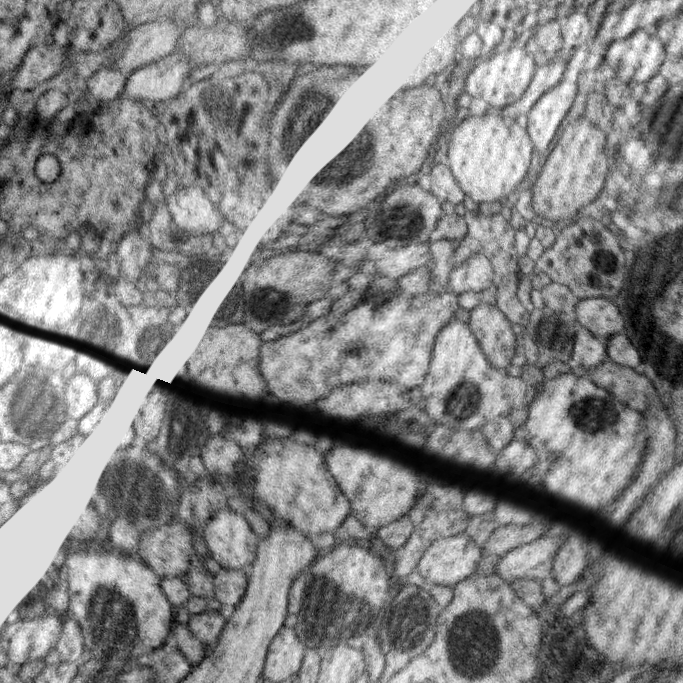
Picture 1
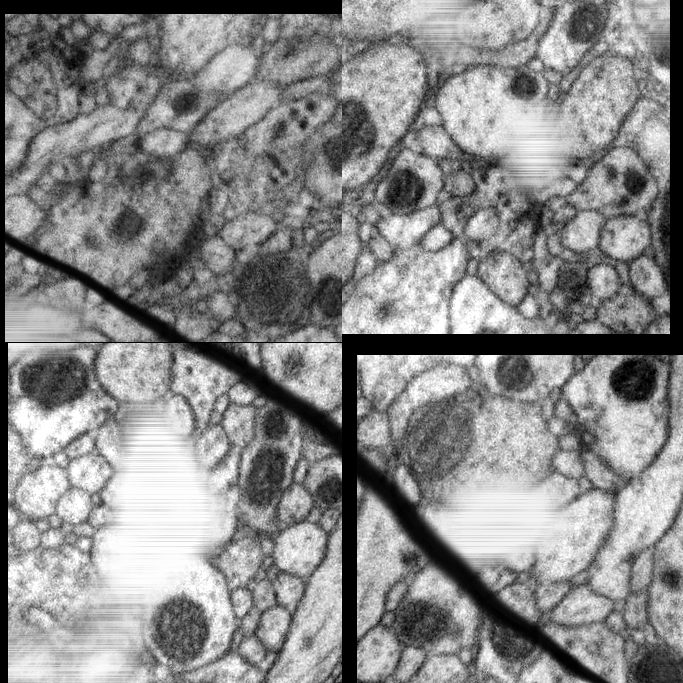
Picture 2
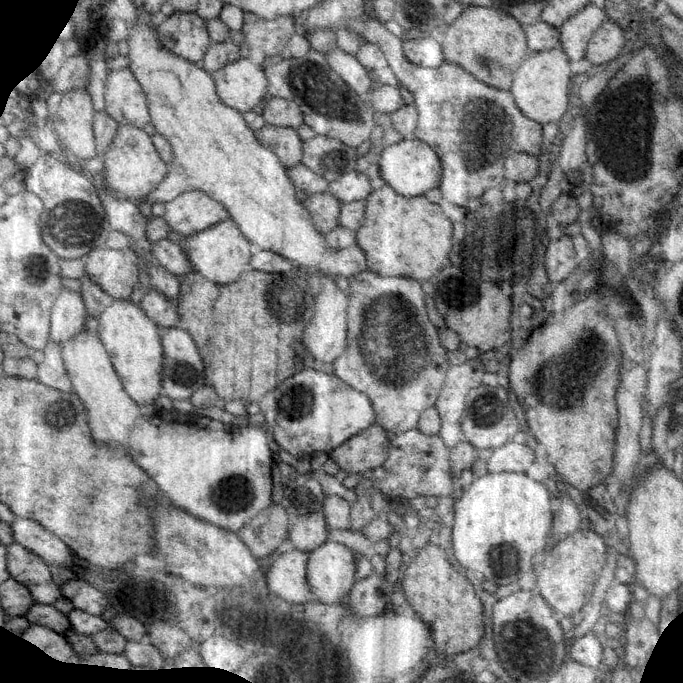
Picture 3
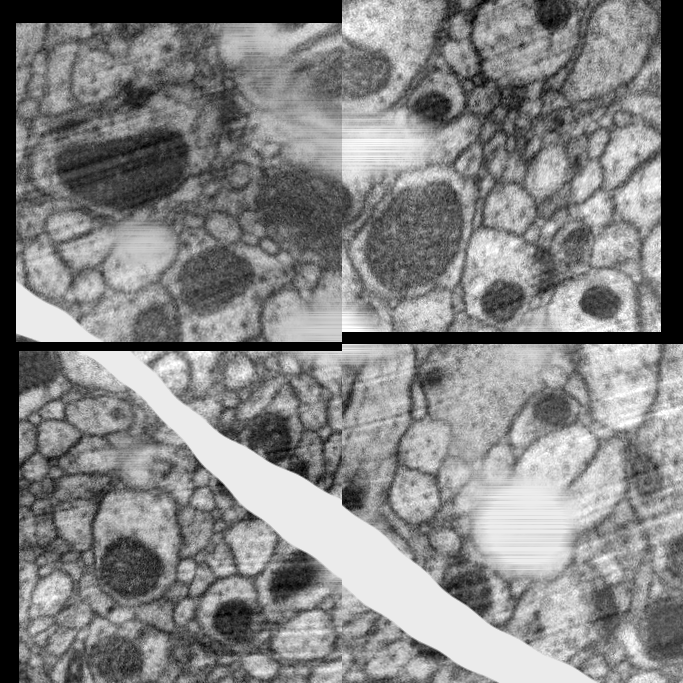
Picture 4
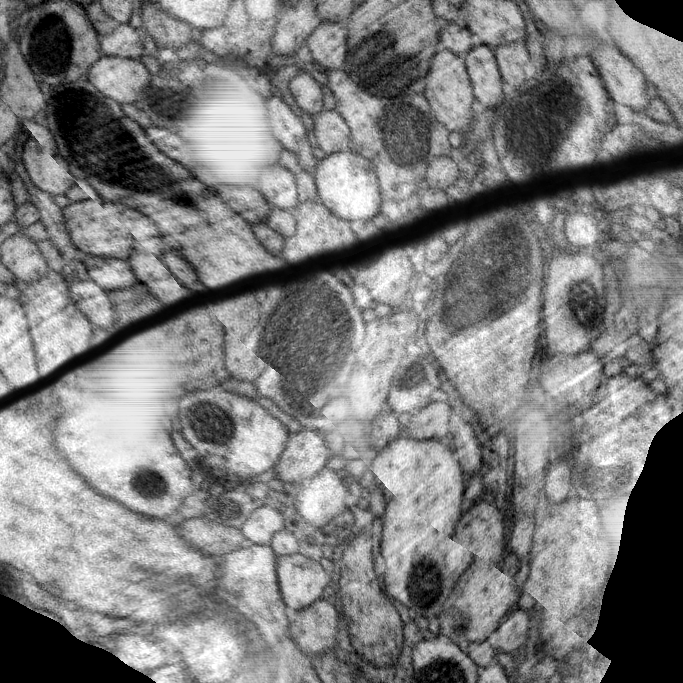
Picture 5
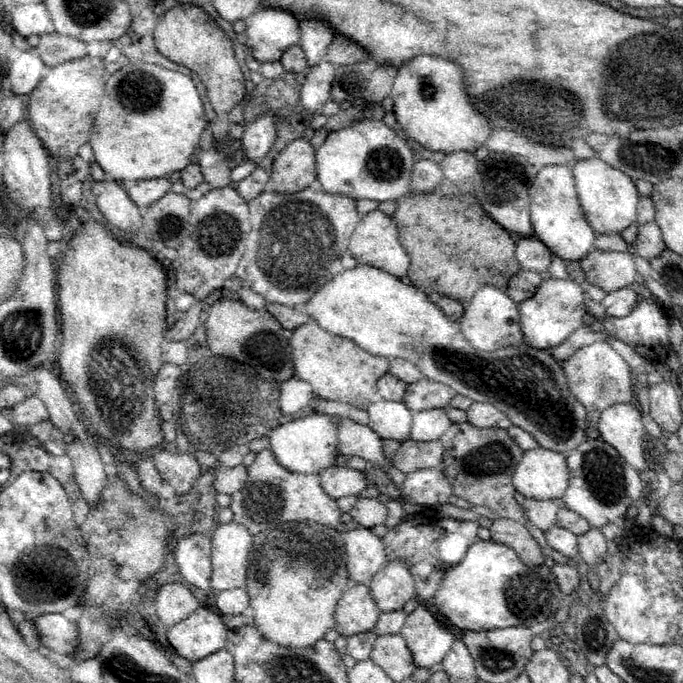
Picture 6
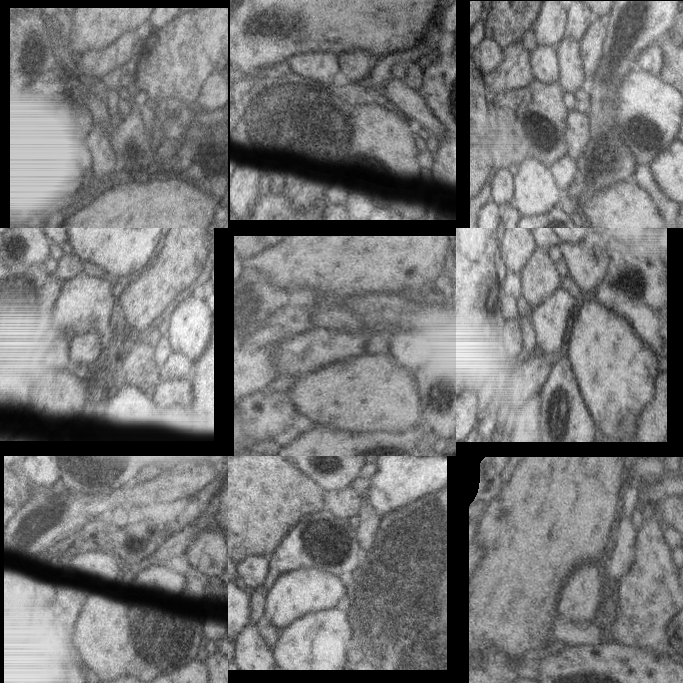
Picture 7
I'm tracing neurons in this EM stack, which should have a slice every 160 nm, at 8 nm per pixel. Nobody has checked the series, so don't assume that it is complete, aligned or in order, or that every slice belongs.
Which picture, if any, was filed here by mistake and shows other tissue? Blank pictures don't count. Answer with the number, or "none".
none

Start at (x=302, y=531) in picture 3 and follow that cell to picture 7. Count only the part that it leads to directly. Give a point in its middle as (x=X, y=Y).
(x=124, y=410)

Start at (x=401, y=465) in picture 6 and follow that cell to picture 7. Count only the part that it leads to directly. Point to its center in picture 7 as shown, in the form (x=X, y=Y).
(x=517, y=69)

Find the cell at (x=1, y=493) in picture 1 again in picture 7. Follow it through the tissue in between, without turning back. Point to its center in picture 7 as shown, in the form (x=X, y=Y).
(x=563, y=418)

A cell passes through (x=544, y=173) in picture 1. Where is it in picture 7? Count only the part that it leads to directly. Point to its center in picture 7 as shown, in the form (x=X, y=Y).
(x=187, y=249)

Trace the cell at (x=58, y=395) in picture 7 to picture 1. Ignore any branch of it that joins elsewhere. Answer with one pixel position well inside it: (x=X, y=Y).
(x=492, y=328)

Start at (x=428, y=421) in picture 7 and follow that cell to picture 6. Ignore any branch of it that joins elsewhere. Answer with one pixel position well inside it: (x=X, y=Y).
(x=53, y=47)

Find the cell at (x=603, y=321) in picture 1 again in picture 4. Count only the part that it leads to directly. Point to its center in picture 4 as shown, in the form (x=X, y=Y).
(x=625, y=152)

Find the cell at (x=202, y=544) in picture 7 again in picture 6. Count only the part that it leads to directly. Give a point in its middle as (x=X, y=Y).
(x=182, y=468)

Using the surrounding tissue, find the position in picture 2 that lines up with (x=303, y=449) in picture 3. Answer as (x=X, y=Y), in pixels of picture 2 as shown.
(x=532, y=325)

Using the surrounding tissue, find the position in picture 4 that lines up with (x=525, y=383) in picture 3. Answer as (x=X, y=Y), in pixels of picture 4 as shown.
(x=388, y=94)

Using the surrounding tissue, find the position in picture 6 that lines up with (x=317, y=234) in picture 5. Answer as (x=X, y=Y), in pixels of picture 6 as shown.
(x=351, y=388)

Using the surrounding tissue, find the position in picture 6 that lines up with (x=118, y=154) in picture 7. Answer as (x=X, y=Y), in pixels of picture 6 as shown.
(x=24, y=349)

